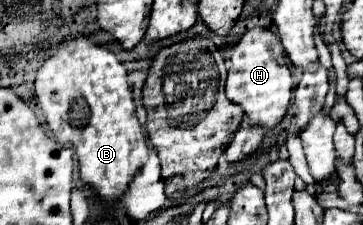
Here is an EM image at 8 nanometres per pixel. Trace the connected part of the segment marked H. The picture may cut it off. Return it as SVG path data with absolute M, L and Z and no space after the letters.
M252 28L246 30L244 36L232 46L226 96L244 108L252 124L274 128L286 114L292 90L299 84L301 77L302 69L294 66L286 57L278 36L268 28Z

